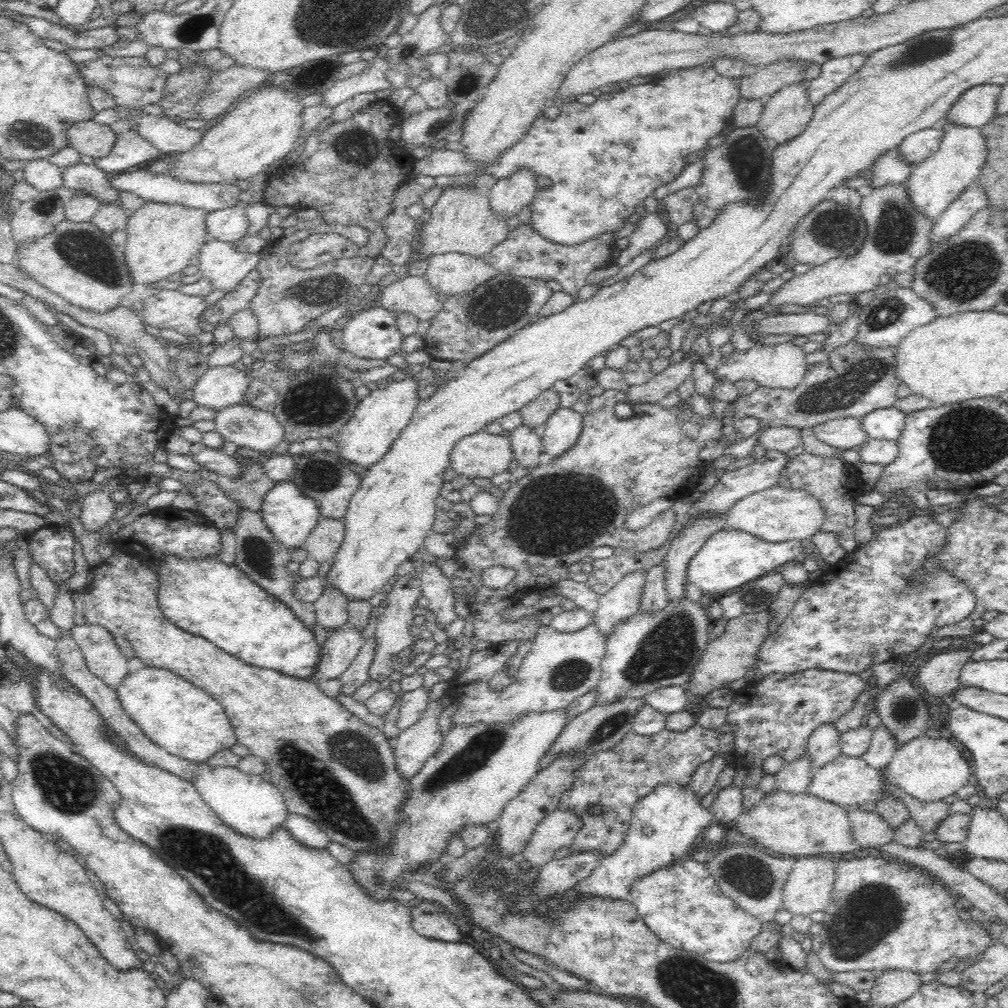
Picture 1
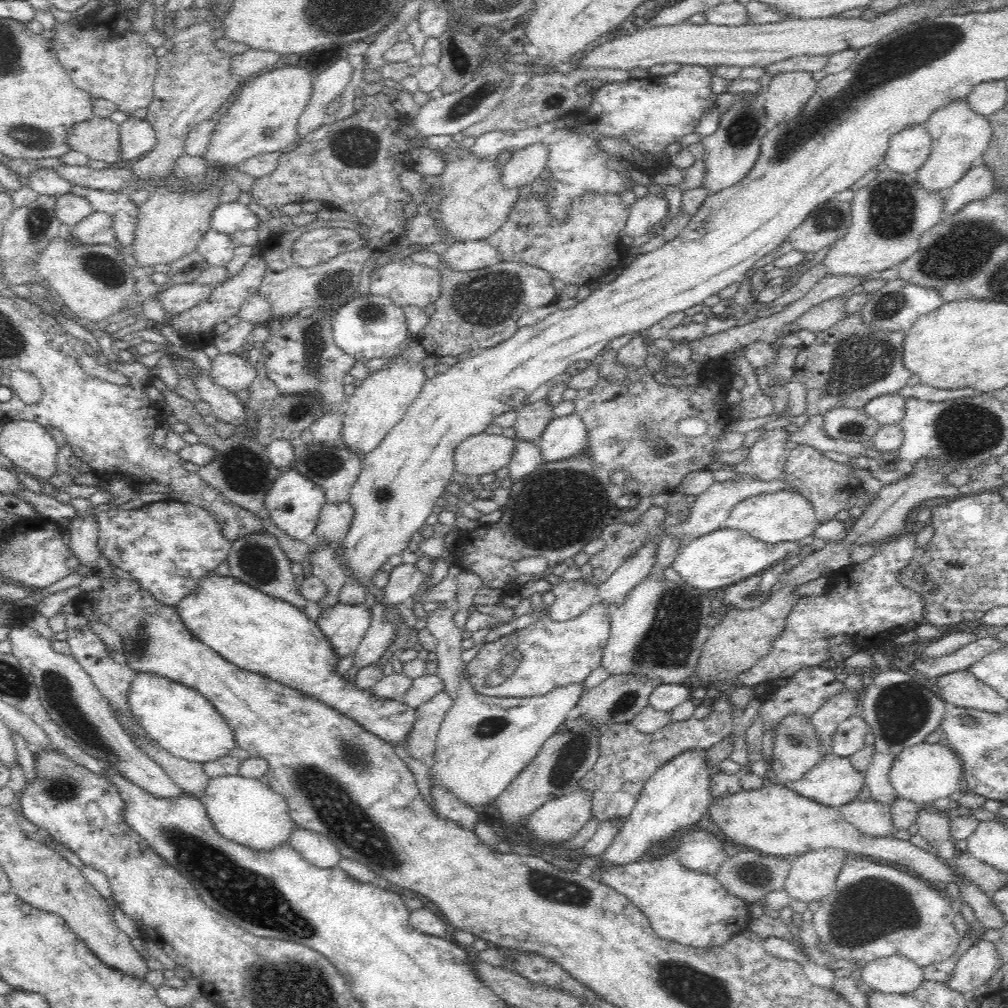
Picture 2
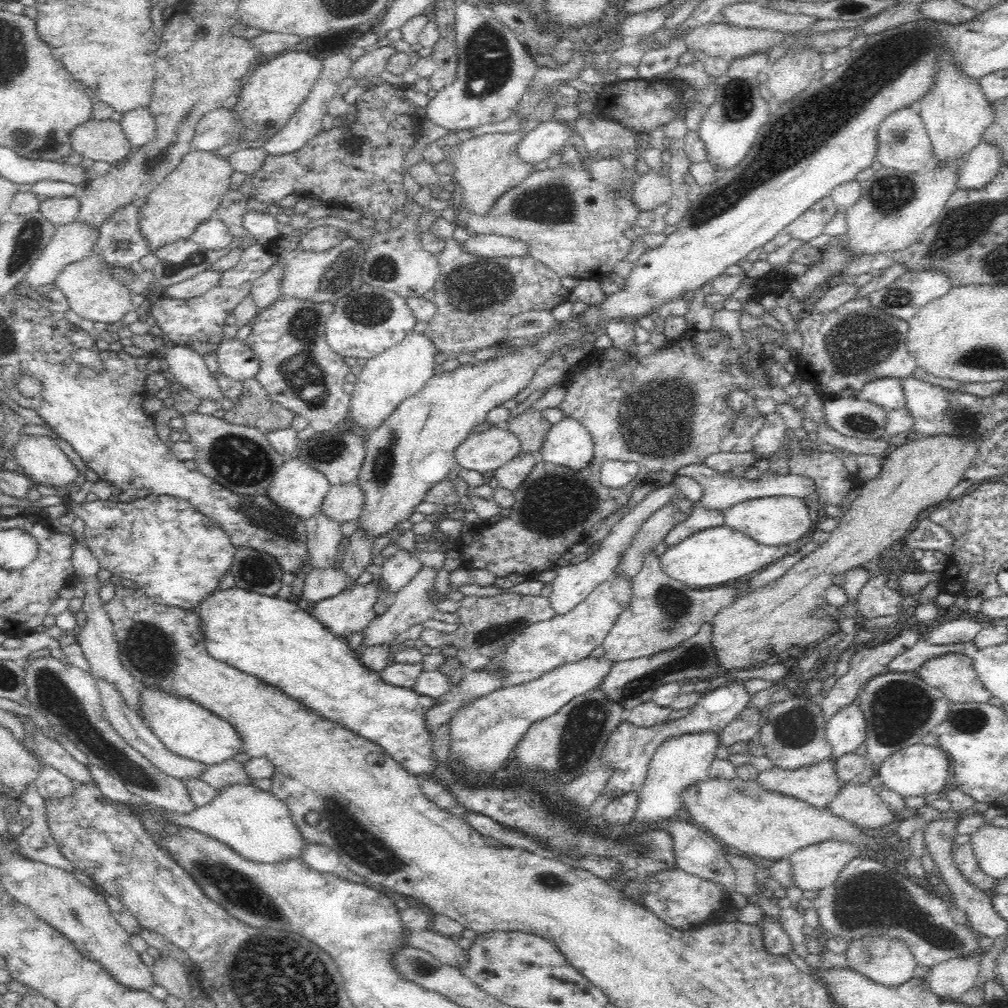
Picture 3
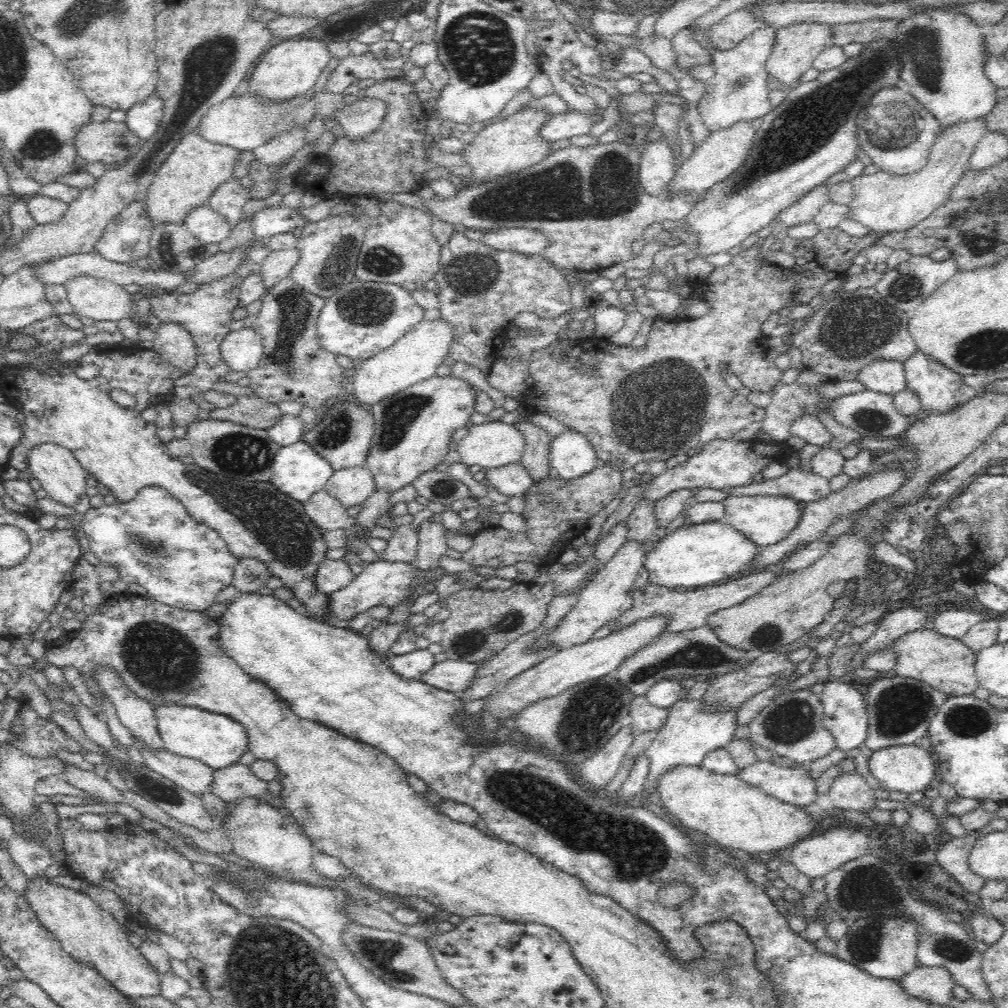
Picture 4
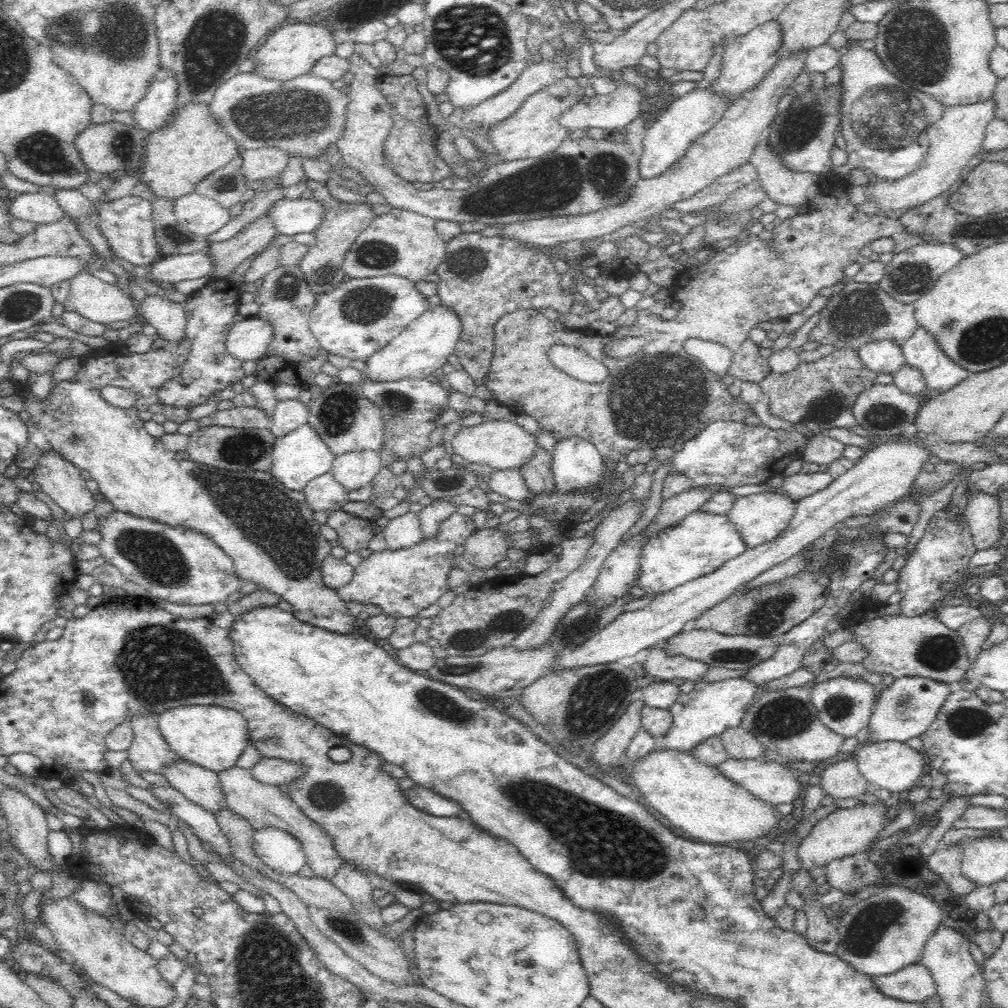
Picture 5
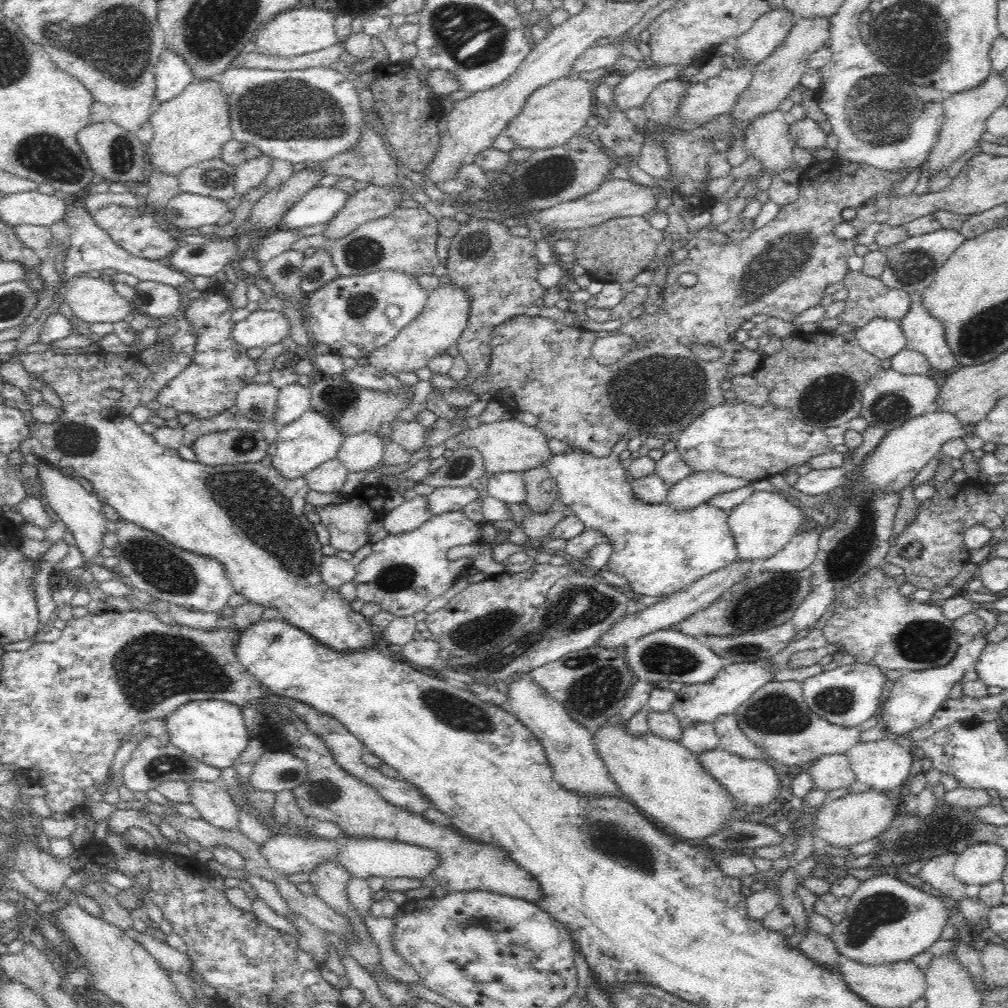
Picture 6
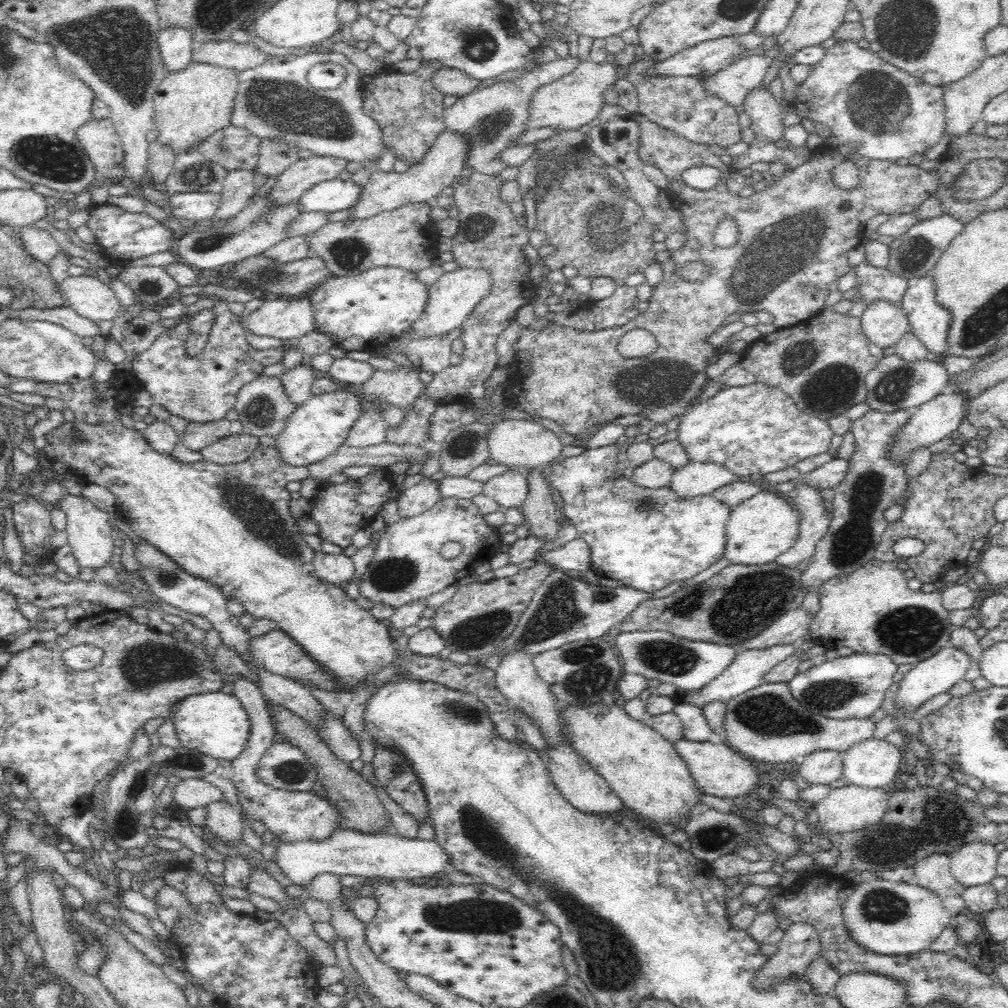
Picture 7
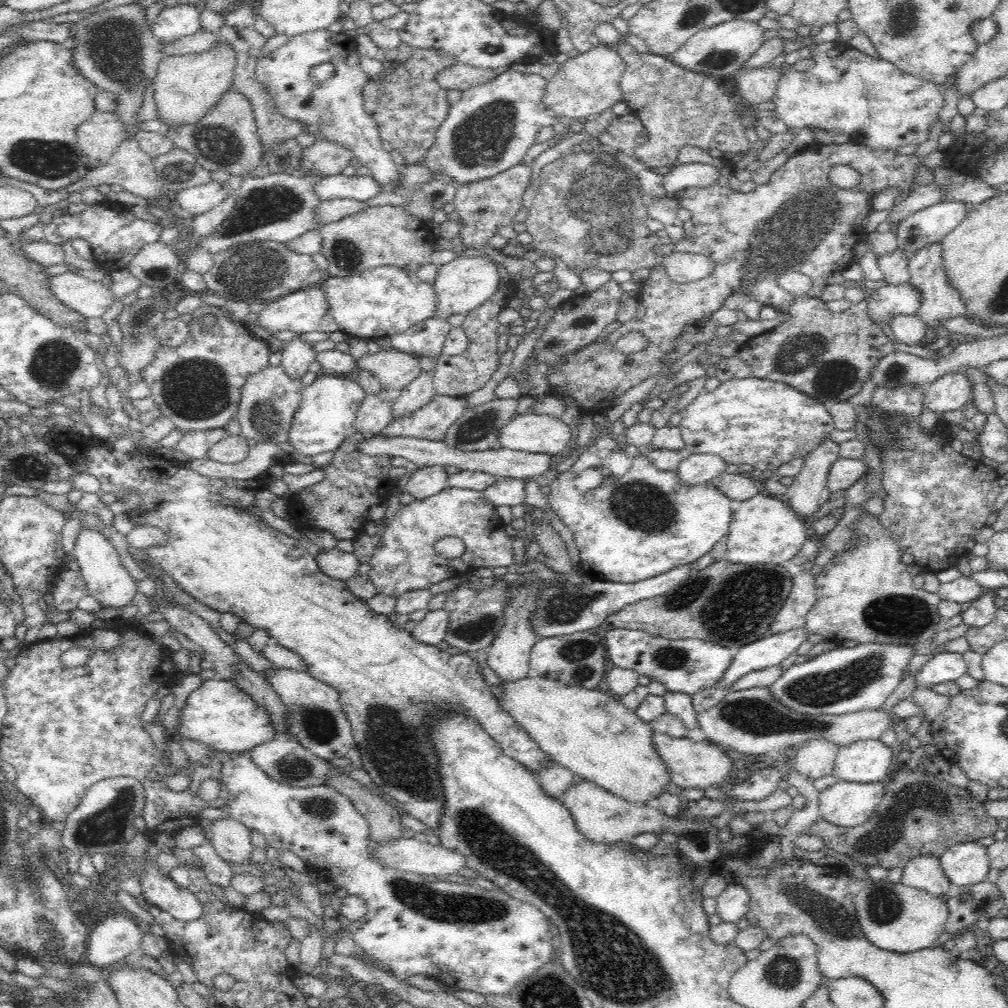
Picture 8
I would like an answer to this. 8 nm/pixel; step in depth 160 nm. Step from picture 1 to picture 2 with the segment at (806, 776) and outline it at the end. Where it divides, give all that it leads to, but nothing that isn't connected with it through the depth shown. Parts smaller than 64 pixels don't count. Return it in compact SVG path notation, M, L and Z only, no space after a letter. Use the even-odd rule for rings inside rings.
M790 715L786 717L777 730L774 741L774 760L769 774L770 780L779 785L799 781L816 766L823 757L820 744L811 719Z

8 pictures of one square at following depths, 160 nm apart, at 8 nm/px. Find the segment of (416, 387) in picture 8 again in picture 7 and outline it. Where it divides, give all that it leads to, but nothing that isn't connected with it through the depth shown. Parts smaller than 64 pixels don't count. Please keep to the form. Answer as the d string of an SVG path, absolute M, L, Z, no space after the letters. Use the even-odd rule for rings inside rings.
M420 395L416 402L405 411L405 421L397 428L389 428L386 432L386 441L394 445L426 446L431 440L431 416L436 410L434 401L424 399Z

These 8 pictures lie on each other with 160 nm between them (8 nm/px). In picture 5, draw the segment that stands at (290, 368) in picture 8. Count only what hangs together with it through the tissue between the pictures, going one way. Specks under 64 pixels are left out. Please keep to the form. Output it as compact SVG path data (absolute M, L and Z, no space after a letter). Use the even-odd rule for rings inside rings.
M298 399L277 401L271 416L270 432L274 438L282 438L306 424L308 416L307 405Z

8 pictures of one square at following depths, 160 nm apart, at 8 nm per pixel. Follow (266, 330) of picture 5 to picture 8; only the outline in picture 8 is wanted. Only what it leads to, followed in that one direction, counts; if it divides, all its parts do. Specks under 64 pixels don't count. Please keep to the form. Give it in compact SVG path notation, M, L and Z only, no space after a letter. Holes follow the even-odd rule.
M308 287L294 291L292 294L284 295L274 301L268 301L264 308L258 312L258 324L268 332L295 332L306 334L306 332L336 332L338 325L328 317L328 303L324 289L320 287Z

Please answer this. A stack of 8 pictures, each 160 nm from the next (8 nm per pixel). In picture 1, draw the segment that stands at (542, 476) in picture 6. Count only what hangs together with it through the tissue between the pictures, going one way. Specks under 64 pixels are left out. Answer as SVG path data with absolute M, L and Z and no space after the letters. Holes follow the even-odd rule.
M553 388L548 389L539 394L532 402L525 404L519 410L523 418L523 424L530 428L541 429L550 415L561 407L560 395Z

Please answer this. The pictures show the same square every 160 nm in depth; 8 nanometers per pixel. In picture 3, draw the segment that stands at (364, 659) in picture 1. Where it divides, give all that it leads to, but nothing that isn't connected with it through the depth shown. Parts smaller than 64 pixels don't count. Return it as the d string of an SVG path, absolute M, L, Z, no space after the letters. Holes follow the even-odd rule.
M423 566L419 573L410 581L410 584L405 586L404 590L396 596L396 602L388 607L383 614L375 616L370 621L370 624L363 630L362 644L366 646L366 649L389 645L411 626L423 624L430 619L440 620L440 622L448 624L457 624L459 622L459 615L440 612L436 602L428 598L428 592L434 586L436 574L436 570Z

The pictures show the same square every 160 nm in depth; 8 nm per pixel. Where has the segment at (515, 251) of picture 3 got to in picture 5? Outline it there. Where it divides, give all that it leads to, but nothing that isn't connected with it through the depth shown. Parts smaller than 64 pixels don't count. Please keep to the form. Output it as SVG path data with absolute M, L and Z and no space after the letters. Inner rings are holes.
M801 55L779 60L754 90L734 101L732 106L724 112L722 119L710 131L700 134L690 144L690 148L686 150L684 156L677 163L674 163L659 177L638 181L623 205L602 209L589 215L548 217L508 223L500 228L498 237L550 252L550 248L563 242L590 241L602 238L606 234L616 232L622 226L632 225L643 218L650 218L664 208L694 196L725 174L730 174L733 170L739 169L740 166L750 163L750 157L757 146L756 142L762 138L762 134L768 130L776 117L778 99L783 95L784 88L790 86L792 80L796 78L796 74L800 74L804 69L805 58Z

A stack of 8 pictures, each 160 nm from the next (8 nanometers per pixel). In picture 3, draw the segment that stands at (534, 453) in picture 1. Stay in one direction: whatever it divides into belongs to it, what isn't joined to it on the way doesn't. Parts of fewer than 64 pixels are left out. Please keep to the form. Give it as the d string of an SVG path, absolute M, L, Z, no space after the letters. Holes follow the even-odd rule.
M521 451L513 460L496 470L495 478L499 487L510 492L516 490L526 480L534 466L540 462L539 454L534 455Z

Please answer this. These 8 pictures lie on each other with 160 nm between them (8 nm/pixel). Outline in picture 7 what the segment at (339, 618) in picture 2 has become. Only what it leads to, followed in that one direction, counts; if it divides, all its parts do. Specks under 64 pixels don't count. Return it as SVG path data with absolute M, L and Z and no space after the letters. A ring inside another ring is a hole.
M456 498L440 500L432 510L428 510L427 513L416 516L416 518L387 525L379 537L372 560L359 582L360 595L374 602L376 606L388 606L394 610L398 610L406 604L412 604L412 602L425 604L430 596L442 592L444 588L448 588L461 578L471 575L474 568L478 568L480 564L489 562L493 555L498 554L498 548L502 544L499 530L486 524L483 516L478 512L478 508L471 500ZM448 543L462 546L461 553L452 560L445 559L441 555L442 547Z

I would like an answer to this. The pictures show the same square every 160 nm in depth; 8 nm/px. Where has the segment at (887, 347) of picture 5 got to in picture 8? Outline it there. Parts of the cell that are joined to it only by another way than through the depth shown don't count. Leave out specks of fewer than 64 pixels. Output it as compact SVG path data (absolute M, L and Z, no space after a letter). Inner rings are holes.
M909 282L898 286L886 285L868 294L865 301L868 319L882 328L889 326L890 321L898 315L916 315L920 293Z

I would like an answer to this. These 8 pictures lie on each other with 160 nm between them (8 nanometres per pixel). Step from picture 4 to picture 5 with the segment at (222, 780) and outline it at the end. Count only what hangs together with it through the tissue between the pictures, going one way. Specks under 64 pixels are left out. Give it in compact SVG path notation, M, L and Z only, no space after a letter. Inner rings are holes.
M239 766L223 770L218 773L218 776L224 807L235 812L238 816L244 817L253 829L262 828L262 826L275 826L295 836L307 856L305 871L308 874L316 874L321 879L330 879L338 870L338 866L342 866L344 862L338 857L332 839L328 838L328 834L321 826L306 817L289 795L280 791L279 787L258 782L253 777L251 769Z

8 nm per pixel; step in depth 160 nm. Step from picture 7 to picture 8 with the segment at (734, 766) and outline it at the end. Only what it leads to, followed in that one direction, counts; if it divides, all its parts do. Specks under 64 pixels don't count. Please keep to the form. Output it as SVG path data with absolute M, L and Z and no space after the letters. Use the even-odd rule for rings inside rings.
M654 733L653 738L658 755L671 770L671 780L680 788L702 791L707 788L718 788L730 778L734 770L733 760L726 754L726 750L706 740L695 742L689 737L670 738L660 733Z

